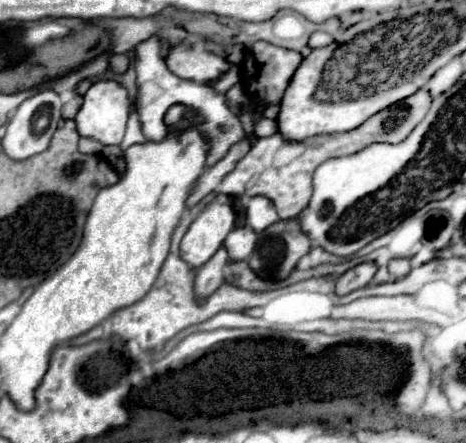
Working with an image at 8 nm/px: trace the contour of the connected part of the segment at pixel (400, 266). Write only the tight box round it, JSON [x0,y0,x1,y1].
[389,258,411,278]

